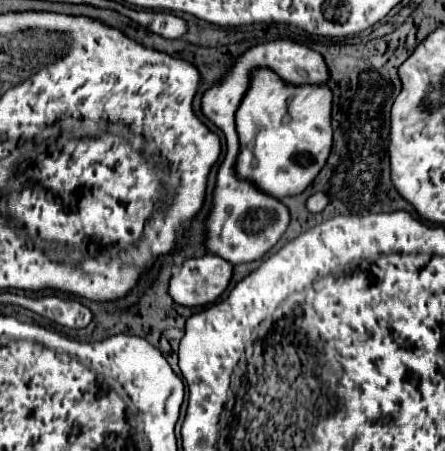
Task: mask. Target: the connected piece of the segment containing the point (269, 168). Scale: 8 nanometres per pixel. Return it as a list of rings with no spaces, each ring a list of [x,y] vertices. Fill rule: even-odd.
[[[269,68],[251,70],[251,84],[235,112],[235,126],[239,136],[239,154],[235,162],[235,174],[241,180],[249,180],[267,196],[285,198],[303,192],[321,166],[327,162],[329,148],[333,144],[331,130],[331,90],[325,84],[289,84]]]

